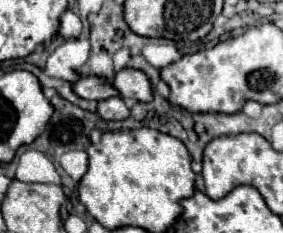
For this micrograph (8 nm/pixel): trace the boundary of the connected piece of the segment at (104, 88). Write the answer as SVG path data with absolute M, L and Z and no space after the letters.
M93 74L77 80L73 84L73 90L77 92L77 96L87 100L107 100L111 96L117 96L117 88L111 82L105 82L103 78L93 78Z

